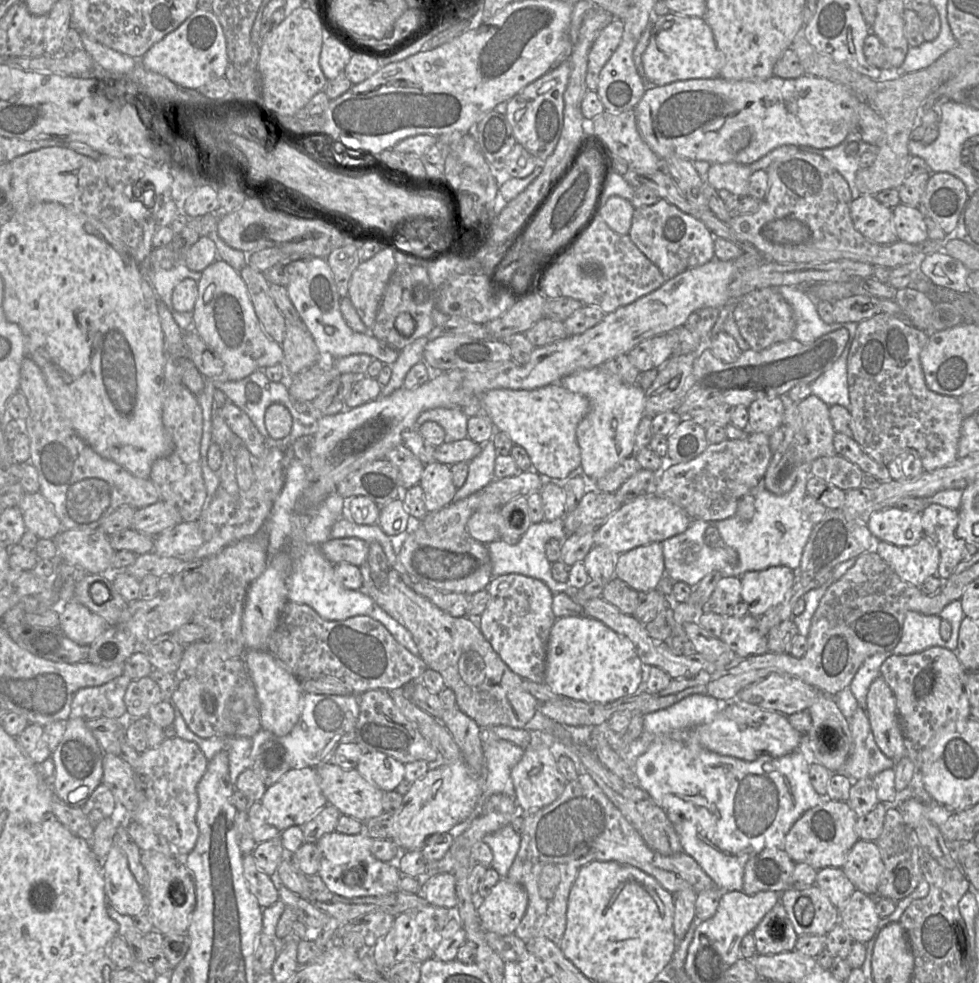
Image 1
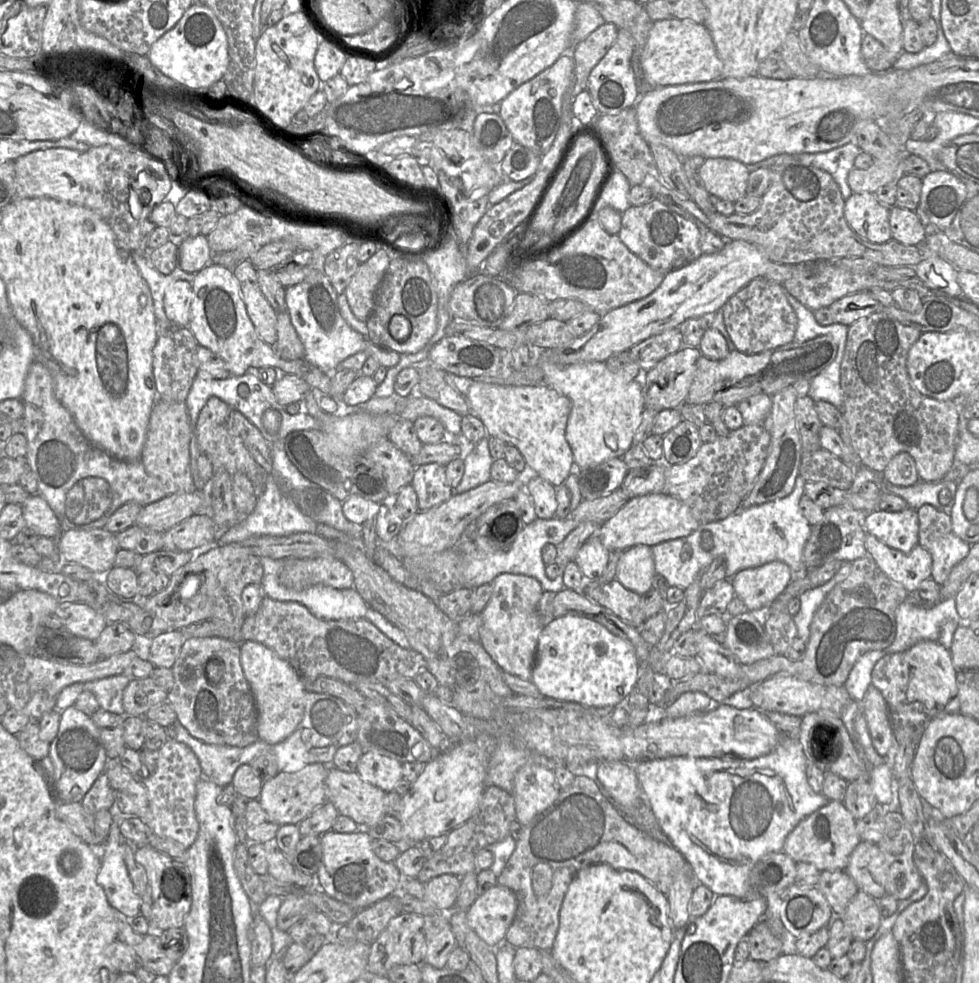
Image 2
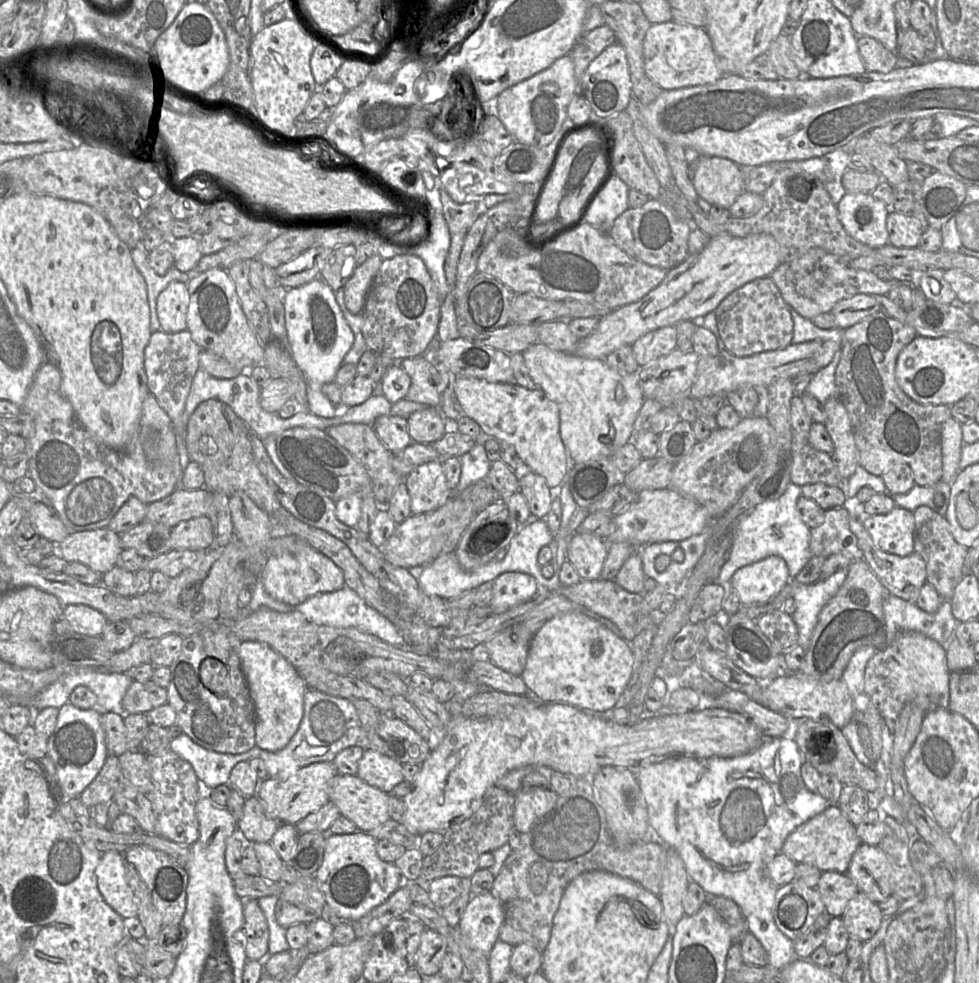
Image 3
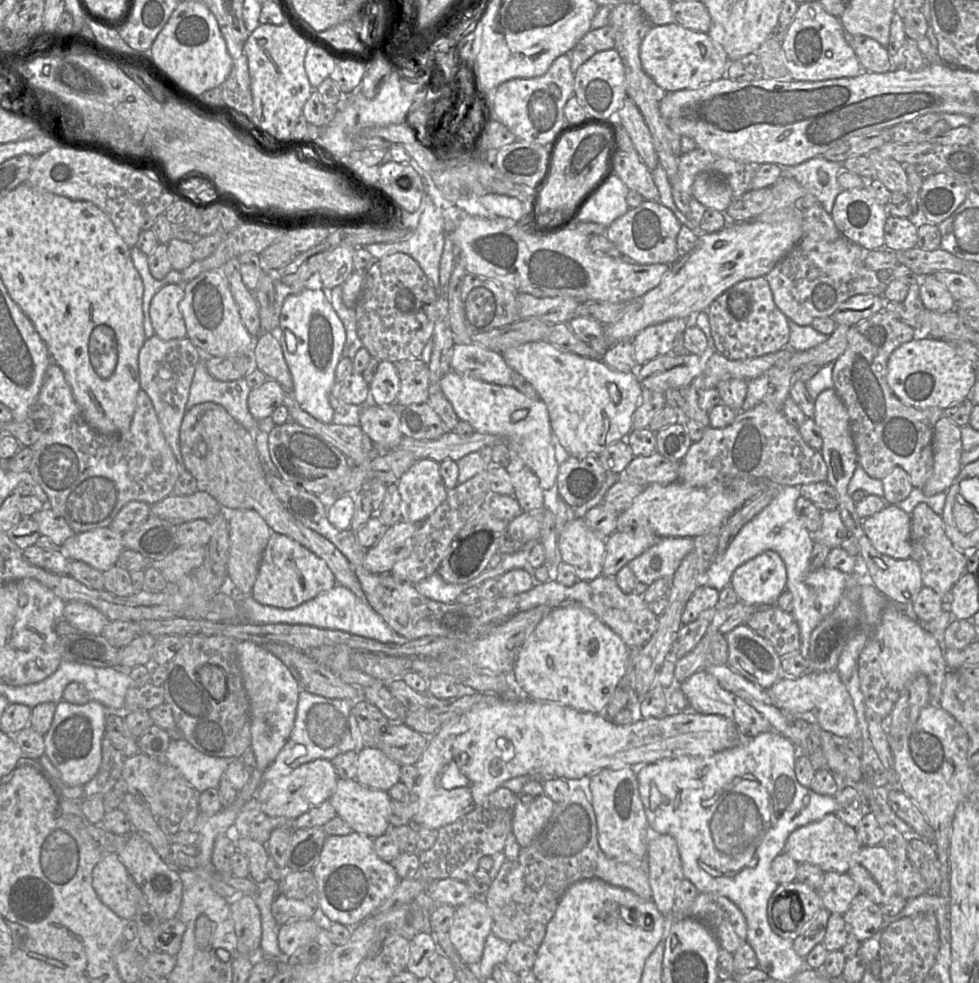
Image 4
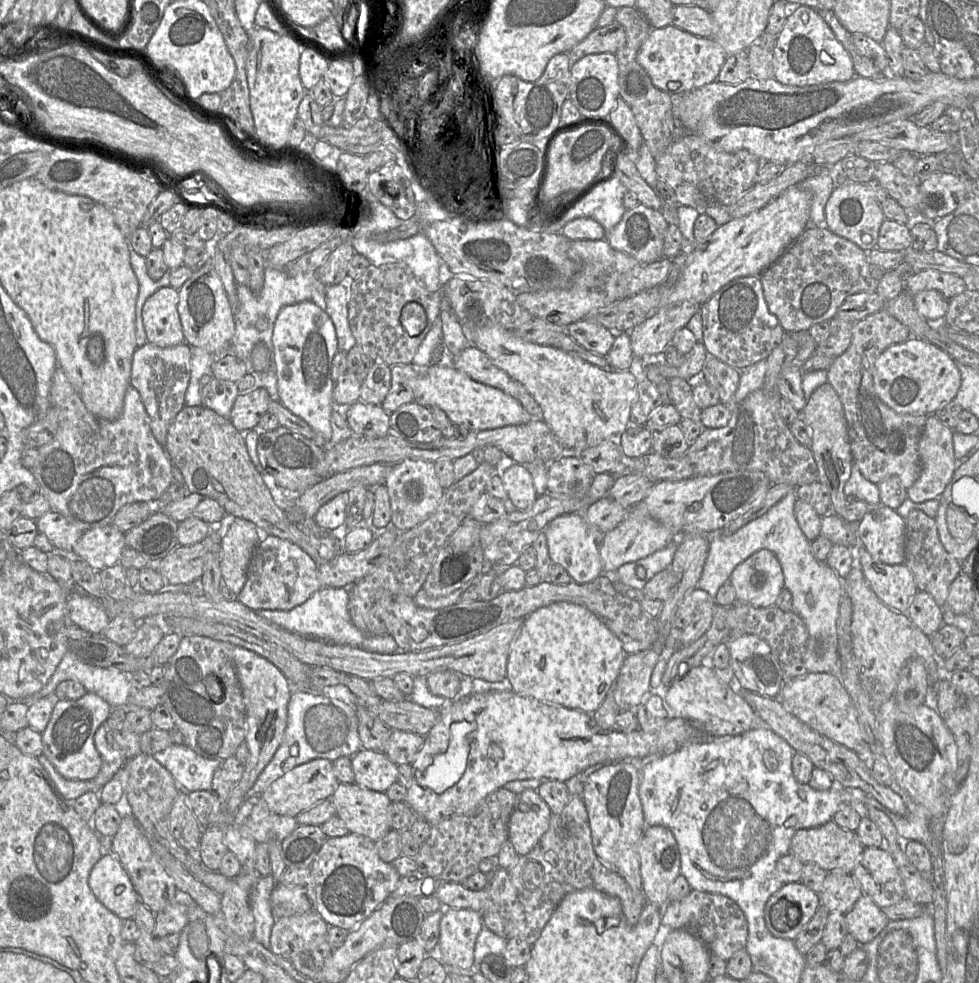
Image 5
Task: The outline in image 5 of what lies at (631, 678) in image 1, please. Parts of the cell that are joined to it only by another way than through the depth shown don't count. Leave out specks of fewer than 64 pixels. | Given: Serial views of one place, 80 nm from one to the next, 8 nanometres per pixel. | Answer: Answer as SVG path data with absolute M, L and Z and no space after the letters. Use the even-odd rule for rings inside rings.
M556 602L535 610L524 619L510 645L506 678L516 694L592 714L617 679L626 655L621 640L593 612L578 604Z

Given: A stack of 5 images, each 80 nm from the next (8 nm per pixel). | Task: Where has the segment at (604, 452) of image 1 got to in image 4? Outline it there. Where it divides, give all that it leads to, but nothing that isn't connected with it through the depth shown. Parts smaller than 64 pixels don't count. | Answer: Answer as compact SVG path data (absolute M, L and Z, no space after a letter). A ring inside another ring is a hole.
M547 340L510 347L501 354L507 365L522 375L535 388L539 398L545 402L552 431L569 455L580 459L587 455L598 455L611 443L626 440L632 431L632 417L639 405L642 392L636 370L632 372L613 370L602 359L593 359L561 351Z

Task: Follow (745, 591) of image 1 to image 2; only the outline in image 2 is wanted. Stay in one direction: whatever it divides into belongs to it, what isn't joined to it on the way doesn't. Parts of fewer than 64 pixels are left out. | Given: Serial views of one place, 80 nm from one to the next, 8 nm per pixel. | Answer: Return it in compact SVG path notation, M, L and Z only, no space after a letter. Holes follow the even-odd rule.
M772 561L759 567L739 571L731 578L731 583L735 595L744 602L749 612L762 613L775 602L794 577L795 575L787 564Z

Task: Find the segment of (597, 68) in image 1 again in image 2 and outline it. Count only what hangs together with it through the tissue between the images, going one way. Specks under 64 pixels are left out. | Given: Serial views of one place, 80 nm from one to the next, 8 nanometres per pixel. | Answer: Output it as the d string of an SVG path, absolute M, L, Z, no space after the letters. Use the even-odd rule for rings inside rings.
M604 23L571 50L574 60L573 96L587 90L592 69L611 48L619 29L612 23Z

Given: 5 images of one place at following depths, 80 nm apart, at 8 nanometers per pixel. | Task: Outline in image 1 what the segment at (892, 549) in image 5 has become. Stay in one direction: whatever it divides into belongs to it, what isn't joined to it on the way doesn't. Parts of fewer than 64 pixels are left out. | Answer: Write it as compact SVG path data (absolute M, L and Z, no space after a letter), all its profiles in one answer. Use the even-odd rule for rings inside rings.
M886 508L871 514L867 528L877 541L899 547L915 545L923 537L921 513Z

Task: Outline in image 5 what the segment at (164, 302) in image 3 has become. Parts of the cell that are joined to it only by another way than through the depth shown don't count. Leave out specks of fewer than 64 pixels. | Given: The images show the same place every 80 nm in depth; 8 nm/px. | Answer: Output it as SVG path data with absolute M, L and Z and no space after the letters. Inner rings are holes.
M170 286L161 287L146 300L142 321L149 343L164 348L184 342L178 302L179 292Z

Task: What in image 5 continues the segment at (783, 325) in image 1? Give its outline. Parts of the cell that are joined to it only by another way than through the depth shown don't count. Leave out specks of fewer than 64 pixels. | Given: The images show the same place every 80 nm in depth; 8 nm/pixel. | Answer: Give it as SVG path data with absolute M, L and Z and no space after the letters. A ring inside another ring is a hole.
M759 276L737 278L726 284L701 305L700 313L702 343L707 353L736 369L767 359L786 334L777 317L768 309Z

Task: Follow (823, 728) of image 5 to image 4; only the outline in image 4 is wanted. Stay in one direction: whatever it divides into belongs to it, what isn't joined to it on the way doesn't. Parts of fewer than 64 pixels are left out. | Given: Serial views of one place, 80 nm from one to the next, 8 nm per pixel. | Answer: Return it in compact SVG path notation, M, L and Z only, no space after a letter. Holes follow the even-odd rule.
M808 671L799 677L782 676L767 691L778 706L793 716L818 724L836 736L860 739L853 700L837 671Z

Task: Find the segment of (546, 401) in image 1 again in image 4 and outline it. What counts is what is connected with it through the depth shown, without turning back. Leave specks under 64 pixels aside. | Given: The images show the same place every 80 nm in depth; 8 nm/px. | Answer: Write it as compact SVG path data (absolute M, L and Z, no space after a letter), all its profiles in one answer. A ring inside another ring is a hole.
M454 370L447 373L439 383L444 396L451 403L459 420L468 422L477 432L503 437L512 452L515 452L538 477L540 487L546 491L552 488L557 479L559 463L556 459L557 437L552 431L547 406L541 399L530 399L512 386L490 384Z

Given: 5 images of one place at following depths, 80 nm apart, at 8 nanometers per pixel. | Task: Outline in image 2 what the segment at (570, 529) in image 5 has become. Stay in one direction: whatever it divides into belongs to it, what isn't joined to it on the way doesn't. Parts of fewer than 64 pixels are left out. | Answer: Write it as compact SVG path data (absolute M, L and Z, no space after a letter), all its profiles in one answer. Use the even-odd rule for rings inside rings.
M599 538L592 539L578 550L574 562L578 565L586 581L600 578L610 559L610 551Z

